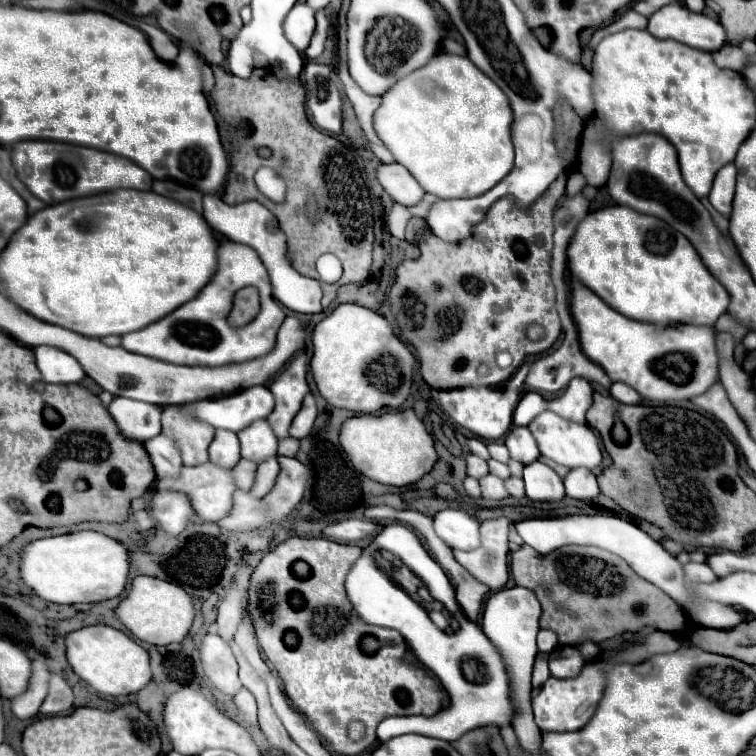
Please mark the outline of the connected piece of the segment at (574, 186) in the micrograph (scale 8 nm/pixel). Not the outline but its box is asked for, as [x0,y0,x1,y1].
[567,171,585,195]

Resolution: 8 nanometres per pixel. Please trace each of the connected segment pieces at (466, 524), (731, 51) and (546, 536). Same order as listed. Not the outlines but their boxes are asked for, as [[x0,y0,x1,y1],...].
[[433,509,479,549],[713,45,747,71],[515,515,687,601]]

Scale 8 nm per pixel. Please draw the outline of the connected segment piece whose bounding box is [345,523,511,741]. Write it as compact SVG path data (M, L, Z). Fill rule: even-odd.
M399 523L383 527L383 531L363 549L361 557L347 573L345 591L349 603L355 607L363 623L395 629L405 637L415 657L439 677L451 701L447 709L439 711L433 717L387 717L377 727L379 741L389 741L391 737L399 737L407 733L417 733L443 741L455 741L463 733L483 725L497 725L497 727L509 725L511 701L509 701L509 685L507 685L507 673L503 669L503 661L499 661L499 653L495 653L491 641L483 637L481 627L475 625L473 621L467 621L467 617L463 617L463 609L459 609L459 603L455 601L455 591L451 589L447 575L429 557L429 553L423 549L421 541L411 529ZM399 569L409 569L411 577L419 581L419 585L425 587L437 603L443 603L447 617L451 617L457 623L457 627L453 627L455 631L447 633L433 623L429 611L419 603L419 599L415 599L411 589L407 589L405 585L401 585L401 581L395 579ZM465 657L477 659L485 667L485 681L471 683L463 677L461 661Z

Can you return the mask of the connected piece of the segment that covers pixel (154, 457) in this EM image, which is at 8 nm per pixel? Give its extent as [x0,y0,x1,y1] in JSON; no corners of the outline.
[143,435,183,479]

